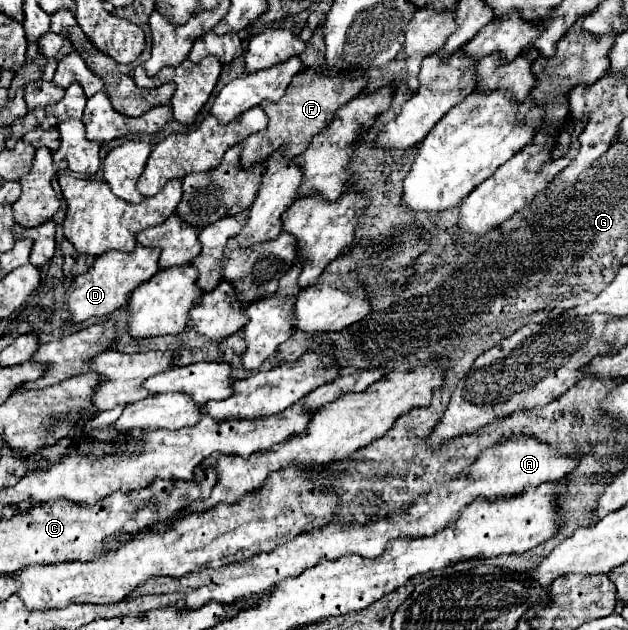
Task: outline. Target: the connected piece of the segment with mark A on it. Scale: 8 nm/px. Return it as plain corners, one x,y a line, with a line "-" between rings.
516,438
516,440
506,440
506,442
518,442
518,446
514,444
514,450
506,450
508,454
496,454
494,448
482,452
476,460
476,464
472,464
468,470
464,470
458,478
454,478
450,484
444,486
436,486
432,488
426,496
420,496
416,504
412,504
408,510
396,510
392,514
388,514
386,518
378,518
376,522
370,522
366,526
340,526
340,524
328,524
322,528
313,529
304,532
274,548
270,552
261,552
244,560
242,562
234,562
228,566
222,566
219,569
206,568
198,572
190,572
182,578
152,578
150,582
138,586
138,590
134,590
134,596
142,596
142,594
166,594
166,592
184,592
186,598
184,602
178,602
178,608
196,608
202,606
204,602
216,600
222,604
230,604
238,598
248,598
252,594
258,594
262,590
272,588
274,584
286,580
286,578
296,578
298,574
302,574
302,570
312,568
320,562
326,560
338,560
342,556
350,556
350,554
358,554
364,558
374,558
378,554
382,554
386,540
396,540
396,538
420,538
420,536
430,536
438,530
442,530
444,526
456,522
460,510
468,504
472,504
478,498
486,498
486,500
494,500
498,496
512,496
522,492
524,488
538,488
544,482
556,482
566,478
580,462
582,454
564,454
554,450
548,444
542,444
536,438

